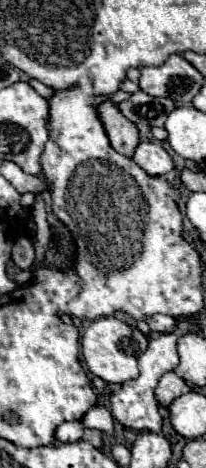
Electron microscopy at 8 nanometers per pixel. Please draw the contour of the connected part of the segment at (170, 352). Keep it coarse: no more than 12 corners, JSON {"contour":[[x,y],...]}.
{"contour":[[190,319],[150,339],[138,379],[110,397],[110,413],[134,431],[160,433],[154,389],[178,365]]}

